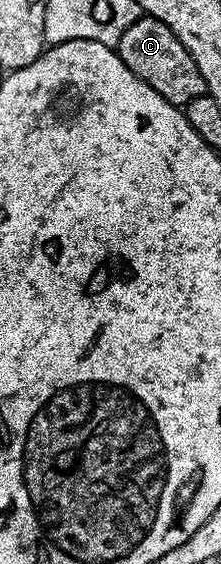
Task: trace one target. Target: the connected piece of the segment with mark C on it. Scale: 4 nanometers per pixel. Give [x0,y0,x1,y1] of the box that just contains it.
[115,16,205,108]

